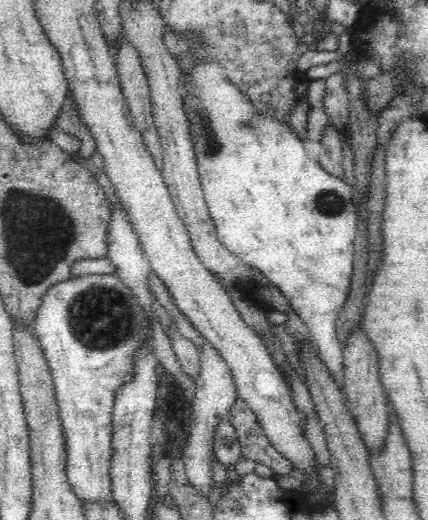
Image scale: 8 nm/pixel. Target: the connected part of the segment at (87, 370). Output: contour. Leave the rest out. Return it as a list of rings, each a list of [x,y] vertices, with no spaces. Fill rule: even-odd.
[[[95,274],[68,278],[55,284],[44,295],[37,310],[34,330],[41,343],[53,377],[59,416],[65,431],[66,473],[68,483],[81,501],[105,504],[112,498],[110,464],[112,457],[112,414],[119,387],[134,377],[134,354],[139,347],[147,347],[154,354],[152,322],[149,322],[137,297],[125,283],[114,275]]]

